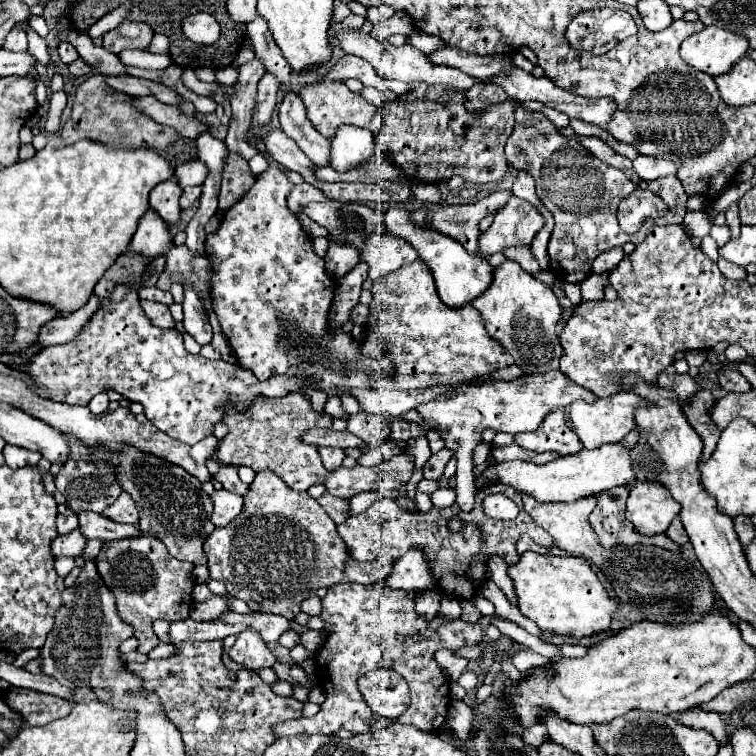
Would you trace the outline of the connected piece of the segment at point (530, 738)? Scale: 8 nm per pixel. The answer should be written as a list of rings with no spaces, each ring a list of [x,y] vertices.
[[[533,724],[529,730],[525,730],[525,740],[533,746],[541,746],[541,742],[545,742],[547,738],[547,730],[541,724]]]

